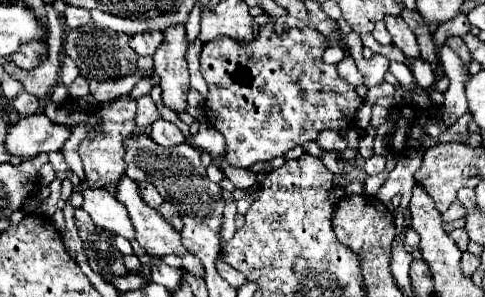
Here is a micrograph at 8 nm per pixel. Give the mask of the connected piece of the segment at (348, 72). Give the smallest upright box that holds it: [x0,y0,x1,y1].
[336,57,362,85]

